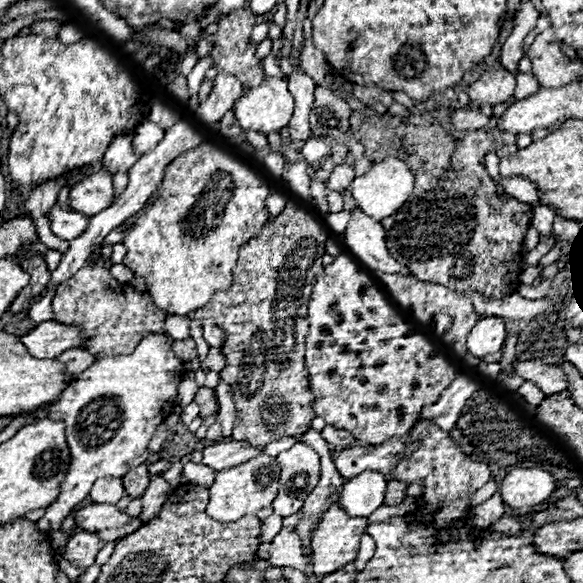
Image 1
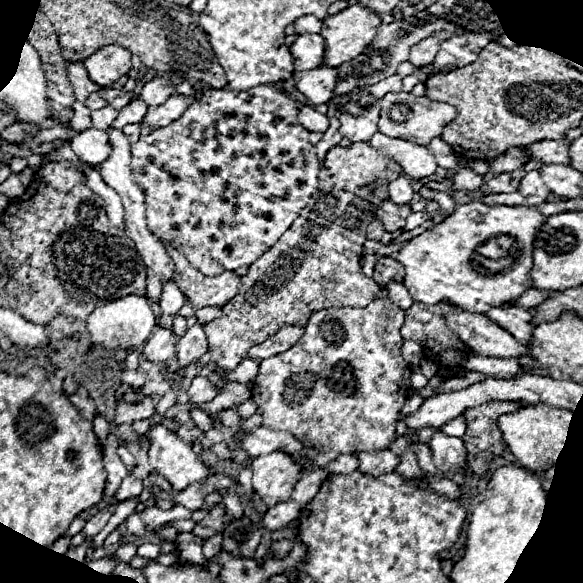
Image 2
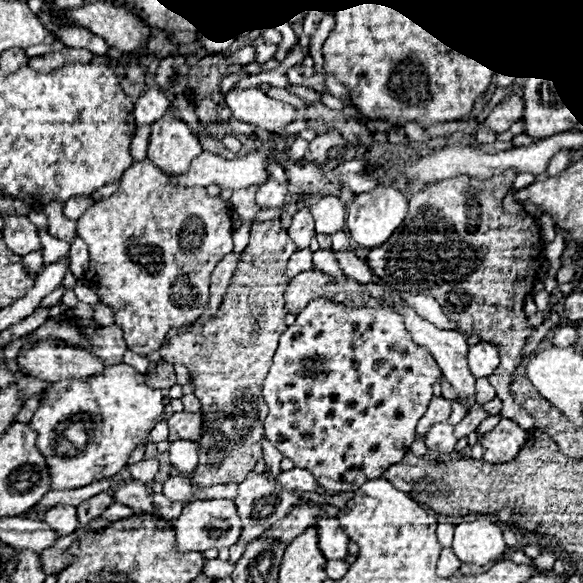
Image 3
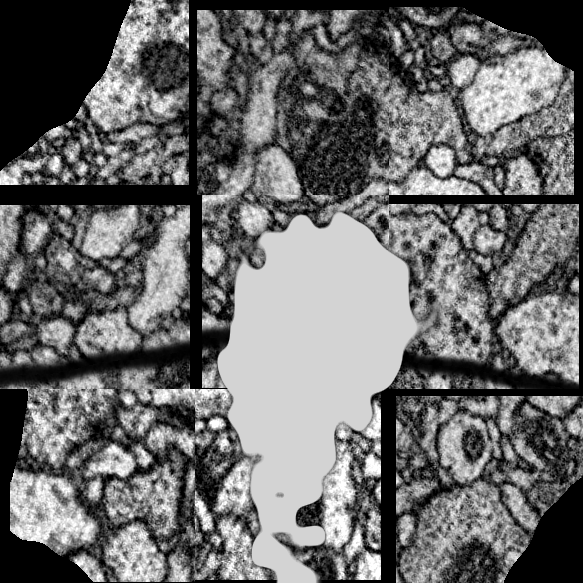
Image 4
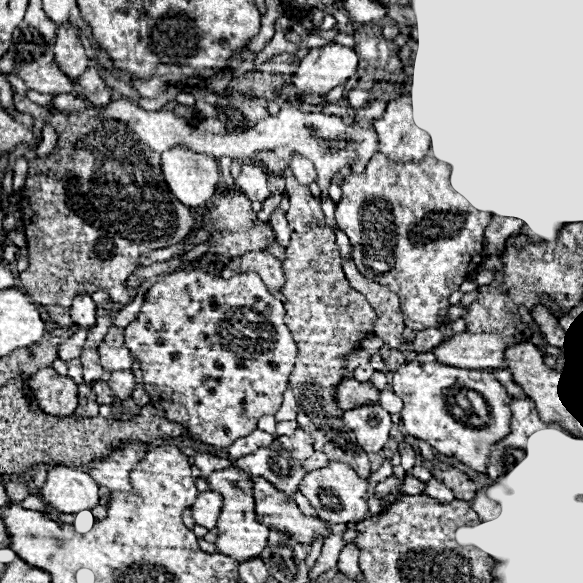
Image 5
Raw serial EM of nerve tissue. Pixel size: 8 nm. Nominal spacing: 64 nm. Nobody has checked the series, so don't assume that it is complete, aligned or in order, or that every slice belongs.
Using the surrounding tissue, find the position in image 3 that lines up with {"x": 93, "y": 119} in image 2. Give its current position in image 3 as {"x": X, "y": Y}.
{"x": 491, "y": 386}

